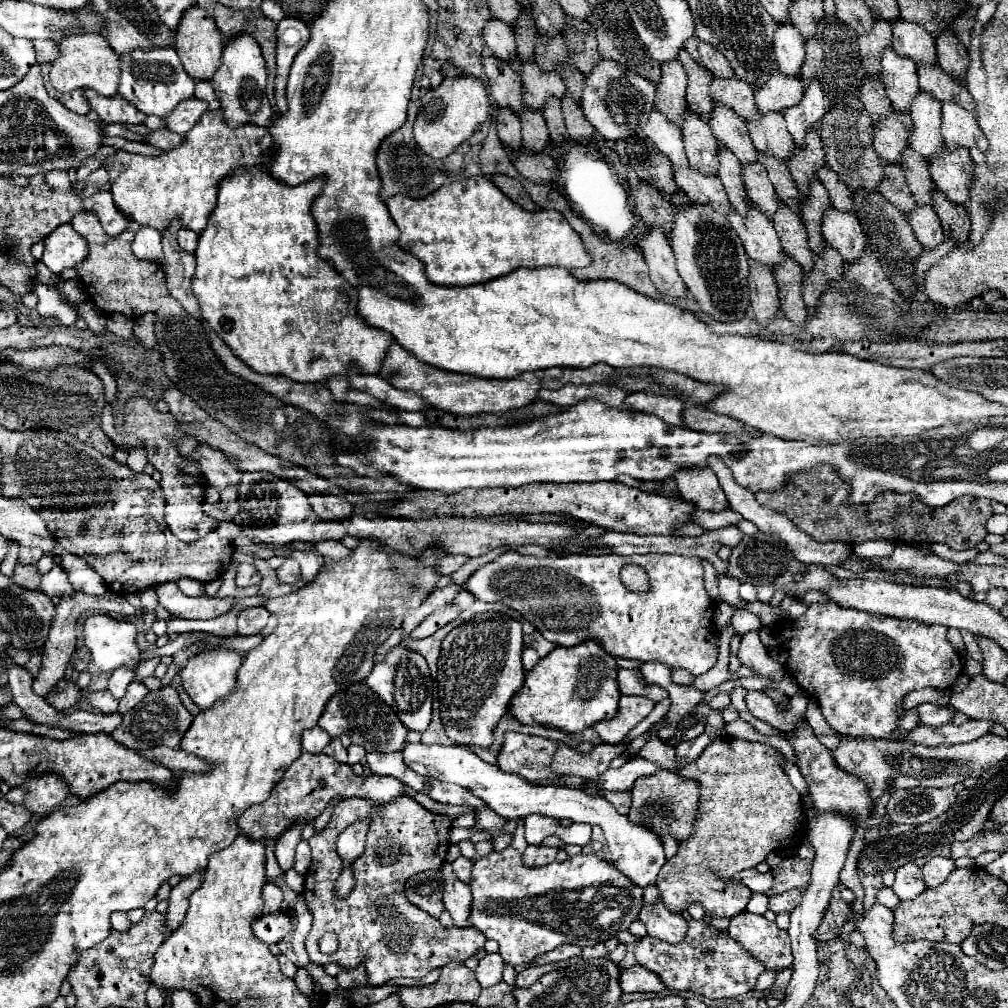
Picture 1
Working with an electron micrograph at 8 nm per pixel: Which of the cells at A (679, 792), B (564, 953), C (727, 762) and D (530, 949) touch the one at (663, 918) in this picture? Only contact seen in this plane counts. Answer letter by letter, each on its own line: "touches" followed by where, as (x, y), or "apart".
A: apart
B: apart
C: touches (664, 903)
D: touches (642, 903)

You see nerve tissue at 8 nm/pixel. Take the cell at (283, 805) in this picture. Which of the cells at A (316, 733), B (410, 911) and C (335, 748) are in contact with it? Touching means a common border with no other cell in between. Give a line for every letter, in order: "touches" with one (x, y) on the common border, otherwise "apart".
A: touches (312, 752)
B: touches (374, 804)
C: touches (333, 757)

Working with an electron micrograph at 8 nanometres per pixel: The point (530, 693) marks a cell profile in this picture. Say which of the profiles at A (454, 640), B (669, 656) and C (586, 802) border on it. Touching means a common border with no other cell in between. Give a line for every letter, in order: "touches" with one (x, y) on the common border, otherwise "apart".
A: touches (516, 691)
B: touches (586, 641)
C: apart

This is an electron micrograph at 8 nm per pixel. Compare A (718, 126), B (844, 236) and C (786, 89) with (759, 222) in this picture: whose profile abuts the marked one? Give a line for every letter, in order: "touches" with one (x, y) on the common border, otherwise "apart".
A: apart
B: apart
C: apart

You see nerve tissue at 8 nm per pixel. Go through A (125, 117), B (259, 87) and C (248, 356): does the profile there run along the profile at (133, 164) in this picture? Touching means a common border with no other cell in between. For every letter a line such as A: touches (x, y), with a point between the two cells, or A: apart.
A: apart
B: touches (240, 125)
C: touches (219, 186)

